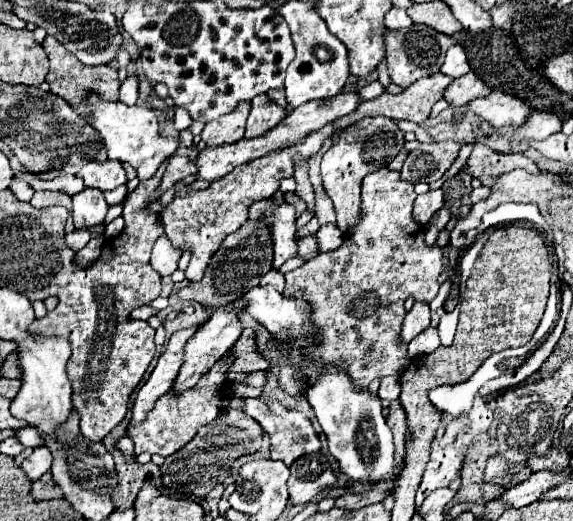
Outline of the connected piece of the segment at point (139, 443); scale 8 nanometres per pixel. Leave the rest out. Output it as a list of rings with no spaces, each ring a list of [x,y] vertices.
[[[224,355],[206,375],[202,375],[198,379],[198,383],[186,391],[182,391],[178,397],[174,397],[174,391],[170,389],[166,395],[162,395],[154,409],[148,413],[146,421],[140,425],[130,427],[128,437],[134,441],[134,453],[158,453],[162,457],[168,457],[172,453],[176,453],[178,449],[182,449],[198,431],[198,427],[210,423],[216,419],[216,415],[220,413],[220,401],[226,397],[224,391],[224,383],[226,383],[226,371],[228,365],[232,363],[230,355]]]

